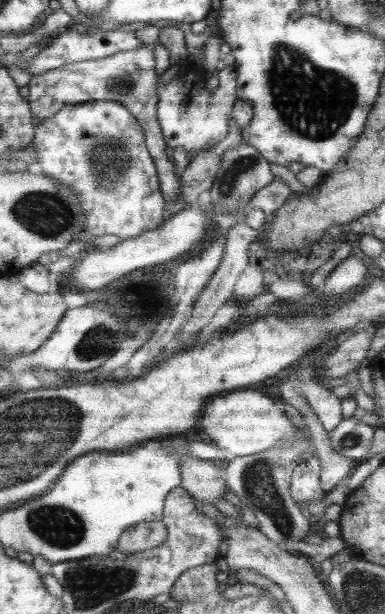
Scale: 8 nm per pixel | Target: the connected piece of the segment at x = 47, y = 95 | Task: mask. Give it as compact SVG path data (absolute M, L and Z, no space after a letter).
M139 45L135 50L116 52L111 56L99 60L84 60L69 62L57 66L41 75L33 76L27 87L26 102L30 114L39 121L46 120L59 110L70 108L93 101L109 101L121 104L142 128L144 146L151 156L156 168L157 184L160 194L166 204L169 200L179 202L179 178L171 161L165 154L165 144L156 122L157 105L157 74L155 74L153 60L153 45Z

